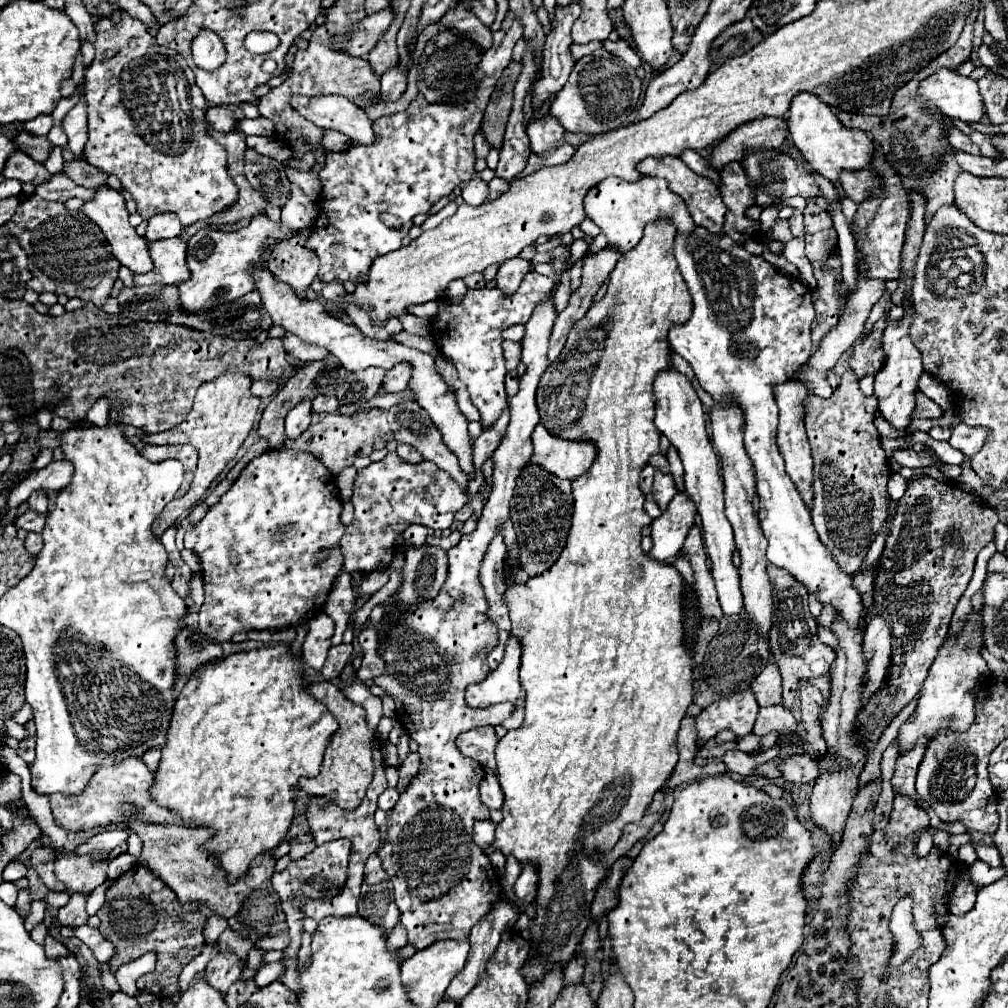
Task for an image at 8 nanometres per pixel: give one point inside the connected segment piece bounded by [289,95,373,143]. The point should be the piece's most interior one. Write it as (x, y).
(334, 112)

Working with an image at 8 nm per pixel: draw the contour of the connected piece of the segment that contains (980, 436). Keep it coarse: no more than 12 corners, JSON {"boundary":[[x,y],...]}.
{"boundary":[[953,427],[949,445],[971,459],[981,449],[983,427]]}

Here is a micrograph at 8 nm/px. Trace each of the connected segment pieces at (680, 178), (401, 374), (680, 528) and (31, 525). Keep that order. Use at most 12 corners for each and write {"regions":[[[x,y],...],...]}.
{"regions":[[[679,157],[641,161],[643,175],[663,177],[689,215],[713,235],[725,235],[719,187]],[[411,367],[387,371],[379,393],[399,393],[407,389]],[[685,491],[651,523],[649,557],[675,557],[695,523]],[[27,511],[15,519],[25,531],[41,533],[47,513]]]}

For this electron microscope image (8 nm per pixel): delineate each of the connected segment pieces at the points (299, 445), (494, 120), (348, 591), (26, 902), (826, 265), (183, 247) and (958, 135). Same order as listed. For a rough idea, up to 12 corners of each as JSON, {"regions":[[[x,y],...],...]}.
{"regions":[[[381,409],[325,415],[285,447],[339,475],[393,439]],[[521,63],[511,65],[499,77],[481,133],[495,149],[503,145],[509,119],[513,85]],[[341,569],[323,611],[335,621],[333,645],[341,643],[355,607],[351,573]],[[19,889],[15,911],[27,917],[31,909],[29,889]],[[807,201],[805,245],[817,287],[813,349],[839,321],[841,257],[831,215]],[[181,237],[151,243],[155,267],[135,285],[177,285],[191,277]],[[951,127],[947,139],[951,147],[981,155],[979,147],[973,145],[965,133]]]}

